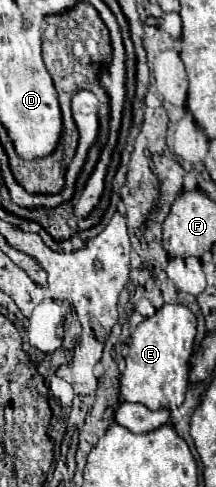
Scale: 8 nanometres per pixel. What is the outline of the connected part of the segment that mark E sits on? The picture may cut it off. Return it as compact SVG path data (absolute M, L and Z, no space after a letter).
M164 304L152 318L146 318L132 334L132 342L128 344L130 354L126 356L126 370L120 378L120 394L126 402L144 404L148 410L160 410L170 406L180 406L184 402L184 394L188 390L188 360L192 356L196 336L196 318L194 314L180 304Z

